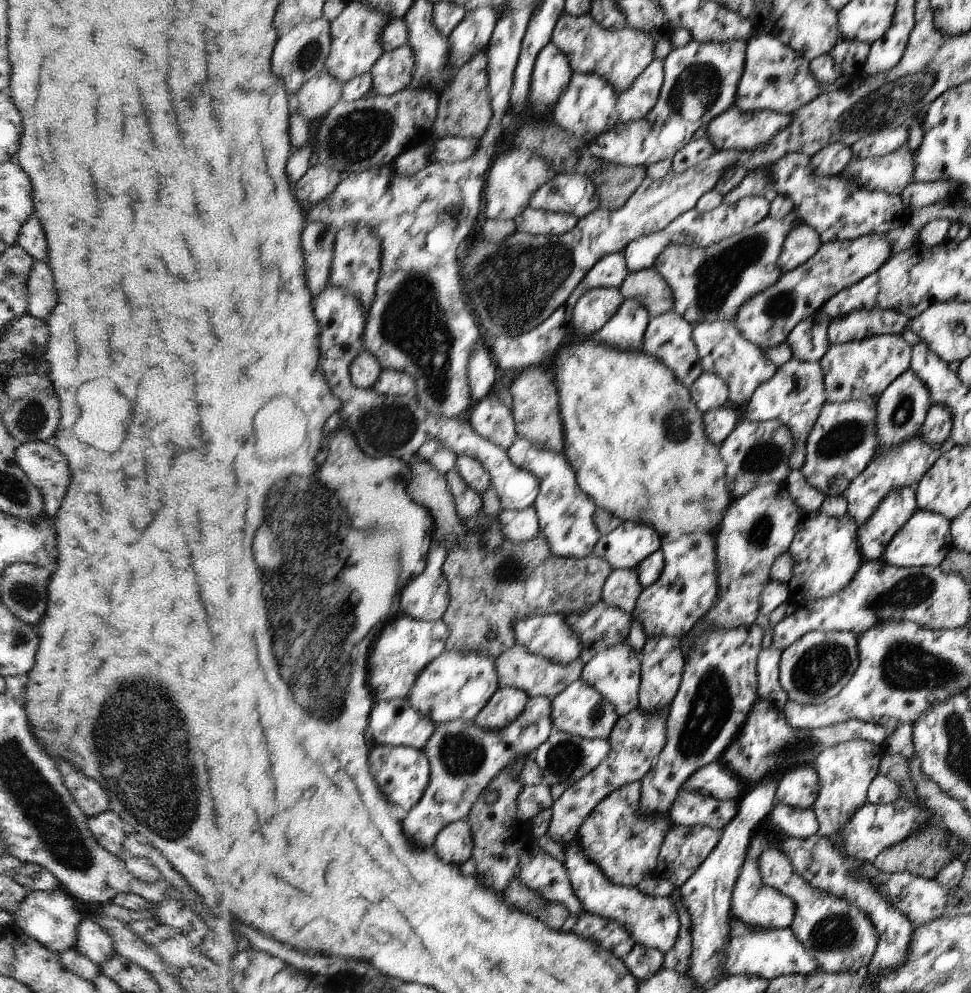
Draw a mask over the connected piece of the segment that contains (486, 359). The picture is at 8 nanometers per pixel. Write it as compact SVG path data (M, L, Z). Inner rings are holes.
M478 340L468 360L468 386L474 402L482 401L484 396L492 390L492 384L496 382L497 376L496 366L492 364L492 358L488 354L488 346L484 346Z

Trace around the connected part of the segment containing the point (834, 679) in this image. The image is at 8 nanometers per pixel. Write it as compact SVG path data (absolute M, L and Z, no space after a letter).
M811 631L780 654L779 681L792 702L819 705L842 692L859 668L858 634L850 631Z

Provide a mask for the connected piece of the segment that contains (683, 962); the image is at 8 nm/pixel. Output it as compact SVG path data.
M678 889L672 892L670 898L674 908L676 908L676 912L678 912L680 928L674 948L664 955L663 968L681 975L689 975L690 968L692 968L692 952L694 952L694 946L692 946L692 916L688 914Z

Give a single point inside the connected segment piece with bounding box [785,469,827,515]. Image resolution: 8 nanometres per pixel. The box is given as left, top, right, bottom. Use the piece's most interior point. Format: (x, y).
(810, 499)

